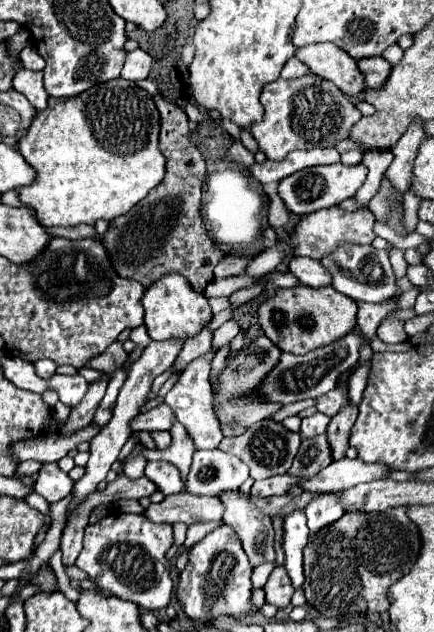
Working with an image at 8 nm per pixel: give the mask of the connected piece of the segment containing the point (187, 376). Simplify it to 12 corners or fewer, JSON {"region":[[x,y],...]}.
{"region":[[211,351],[195,359],[165,405],[197,449],[223,439],[209,383]]}

